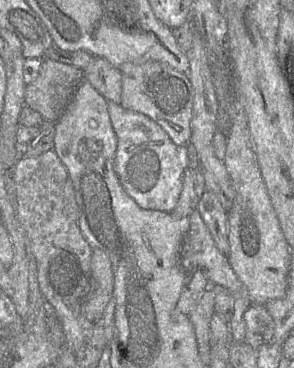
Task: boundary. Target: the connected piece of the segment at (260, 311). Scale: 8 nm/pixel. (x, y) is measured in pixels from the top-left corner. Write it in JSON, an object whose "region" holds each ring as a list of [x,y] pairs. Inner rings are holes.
{"region":[[[251,304],[244,313],[246,341],[255,347],[268,343],[274,334],[274,320],[263,304]]]}

